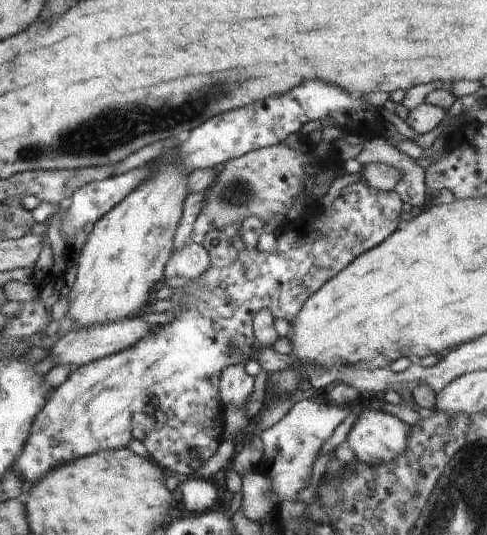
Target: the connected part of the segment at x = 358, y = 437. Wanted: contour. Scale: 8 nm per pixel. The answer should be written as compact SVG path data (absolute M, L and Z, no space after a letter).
M363 409L358 414L359 417L353 423L346 441L349 441L351 451L357 455L360 462L370 466L381 465L383 461L397 459L407 449L407 441L411 437L411 425L382 410Z

